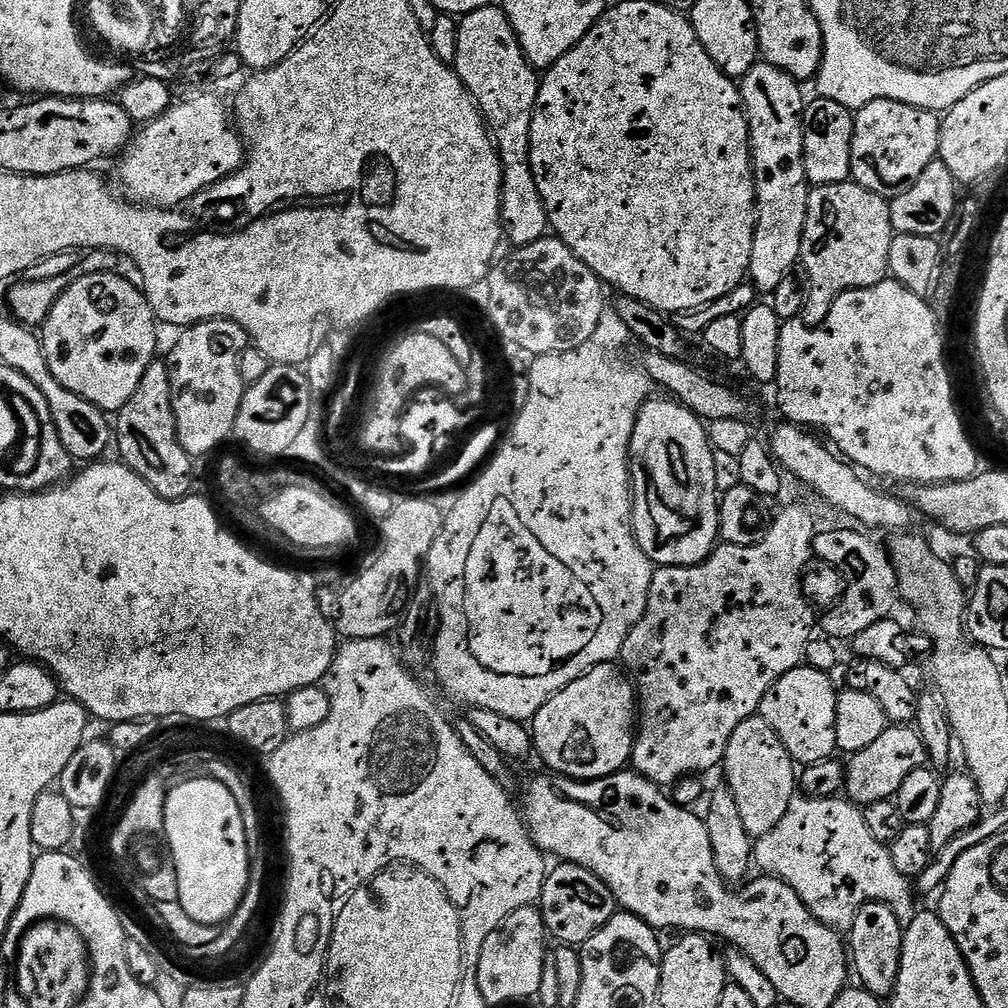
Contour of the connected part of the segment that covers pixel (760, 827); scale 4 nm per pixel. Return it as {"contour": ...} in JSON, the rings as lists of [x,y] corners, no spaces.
{"contour":[[[759,714],[742,722],[742,726],[730,734],[722,761],[723,768],[724,776],[728,779],[725,780],[726,787],[732,791],[734,802],[738,802],[746,830],[753,838],[770,834],[797,795],[798,768],[786,746],[782,746],[778,734],[774,734],[774,730]]]}

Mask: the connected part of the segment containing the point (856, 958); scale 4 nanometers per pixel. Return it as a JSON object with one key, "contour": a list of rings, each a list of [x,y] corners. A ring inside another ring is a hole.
{"contour":[[[864,904],[854,918],[846,936],[850,949],[850,968],[858,979],[859,987],[881,998],[891,997],[898,982],[898,970],[902,962],[902,942],[905,925],[896,917],[891,904]]]}

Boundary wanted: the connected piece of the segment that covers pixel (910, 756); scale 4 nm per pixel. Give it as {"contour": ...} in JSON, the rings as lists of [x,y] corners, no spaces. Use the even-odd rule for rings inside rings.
{"contour":[[[888,726],[870,746],[851,753],[849,760],[852,761],[846,764],[846,796],[853,804],[863,806],[893,799],[902,782],[906,782],[906,774],[925,767],[928,752],[915,727]]]}

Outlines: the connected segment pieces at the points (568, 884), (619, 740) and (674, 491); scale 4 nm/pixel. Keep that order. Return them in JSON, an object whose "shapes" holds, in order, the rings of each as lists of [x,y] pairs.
{"shapes":[[[[560,862],[549,871],[542,886],[542,894],[538,901],[538,907],[544,927],[548,929],[548,935],[560,946],[583,946],[589,938],[610,918],[615,916],[618,905],[614,894],[590,870],[586,870],[577,864]]],[[[615,663],[595,664],[570,686],[554,694],[542,710],[530,721],[535,755],[544,759],[549,773],[569,776],[572,780],[601,780],[616,772],[625,771],[632,758],[634,733],[638,728],[638,693],[629,677]]],[[[649,398],[636,413],[630,442],[632,533],[653,565],[694,566],[707,560],[720,540],[720,496],[716,487],[716,452],[708,441],[705,421],[677,400]]]]}

